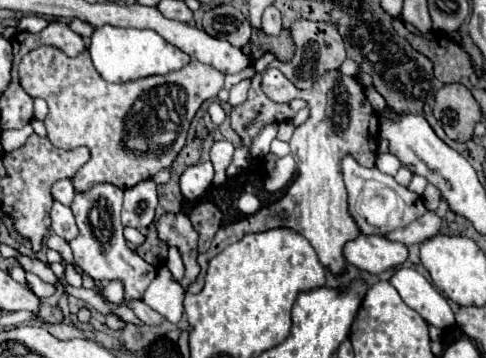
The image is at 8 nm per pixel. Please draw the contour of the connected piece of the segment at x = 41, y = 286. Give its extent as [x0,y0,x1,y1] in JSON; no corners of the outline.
[27,274,55,296]

